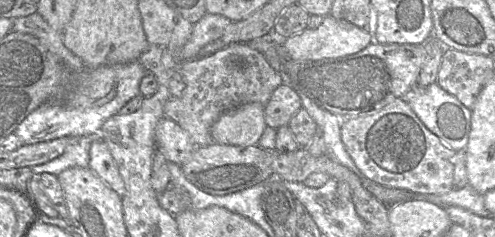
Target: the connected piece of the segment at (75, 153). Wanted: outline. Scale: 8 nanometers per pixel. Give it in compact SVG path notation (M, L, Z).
M96 136L79 137L78 142L67 147L57 158L44 164L31 167L35 174L50 173L59 175L68 168L88 168L90 162L90 147Z

